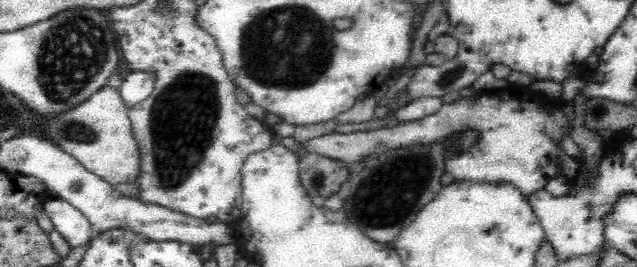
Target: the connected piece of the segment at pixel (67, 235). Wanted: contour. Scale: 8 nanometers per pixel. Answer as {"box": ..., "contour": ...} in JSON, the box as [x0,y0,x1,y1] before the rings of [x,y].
{"box":[42,195,91,250],"contour":[[[51,195],[42,205],[43,211],[50,218],[55,231],[63,236],[71,250],[83,245],[90,245],[91,225],[88,219],[67,200]]]}

